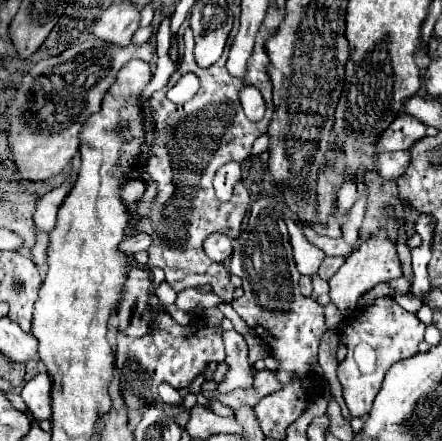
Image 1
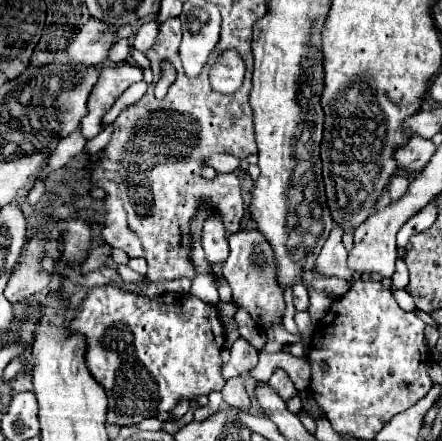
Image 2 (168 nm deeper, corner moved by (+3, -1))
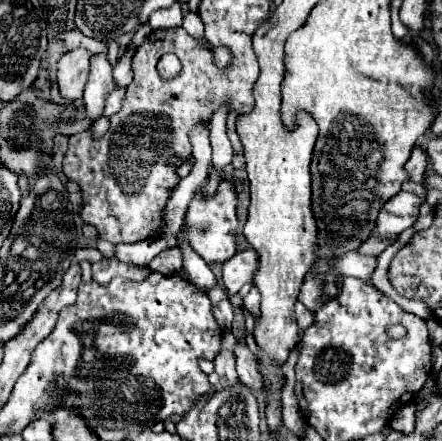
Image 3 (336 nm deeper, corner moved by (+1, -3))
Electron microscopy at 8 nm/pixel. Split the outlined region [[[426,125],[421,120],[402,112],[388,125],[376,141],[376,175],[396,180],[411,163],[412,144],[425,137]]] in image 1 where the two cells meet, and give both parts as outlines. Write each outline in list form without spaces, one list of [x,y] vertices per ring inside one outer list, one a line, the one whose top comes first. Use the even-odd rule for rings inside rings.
[[[402,112],[388,125],[376,141],[378,153],[388,151],[410,151],[412,144],[425,137],[426,125],[421,120]]]
[[[408,150],[378,153],[375,174],[387,180],[396,180],[407,170],[411,159],[411,153]]]

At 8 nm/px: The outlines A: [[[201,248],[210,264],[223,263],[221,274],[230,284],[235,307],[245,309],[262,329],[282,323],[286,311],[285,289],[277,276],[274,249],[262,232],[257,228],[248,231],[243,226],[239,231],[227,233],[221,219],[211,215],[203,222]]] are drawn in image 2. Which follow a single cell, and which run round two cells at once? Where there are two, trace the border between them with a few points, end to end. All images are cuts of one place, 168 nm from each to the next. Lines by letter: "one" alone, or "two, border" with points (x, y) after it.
A: two, border (228, 233), (226, 236), (228, 255), (224, 263)

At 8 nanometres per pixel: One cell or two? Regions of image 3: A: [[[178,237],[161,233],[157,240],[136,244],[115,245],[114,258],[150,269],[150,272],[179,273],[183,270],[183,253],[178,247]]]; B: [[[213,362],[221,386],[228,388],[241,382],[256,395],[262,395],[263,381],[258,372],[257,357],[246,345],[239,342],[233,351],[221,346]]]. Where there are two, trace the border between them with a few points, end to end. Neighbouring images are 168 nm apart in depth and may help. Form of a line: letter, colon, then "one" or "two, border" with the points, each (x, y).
A: two, border (177, 247), (164, 248), (147, 267)
B: two, border (233, 351), (234, 366), (239, 381)

